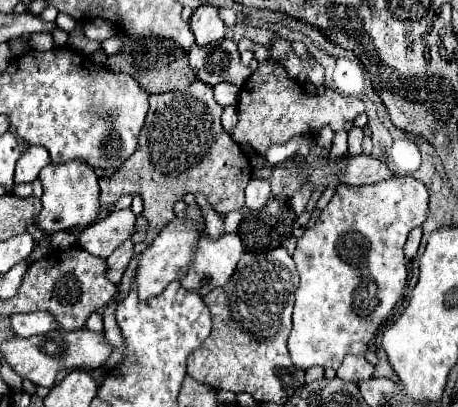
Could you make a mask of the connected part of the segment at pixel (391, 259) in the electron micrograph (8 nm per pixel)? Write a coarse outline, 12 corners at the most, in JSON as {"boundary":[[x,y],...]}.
{"boundary":[[411,176],[339,186],[297,240],[289,356],[365,356],[427,218]]}

